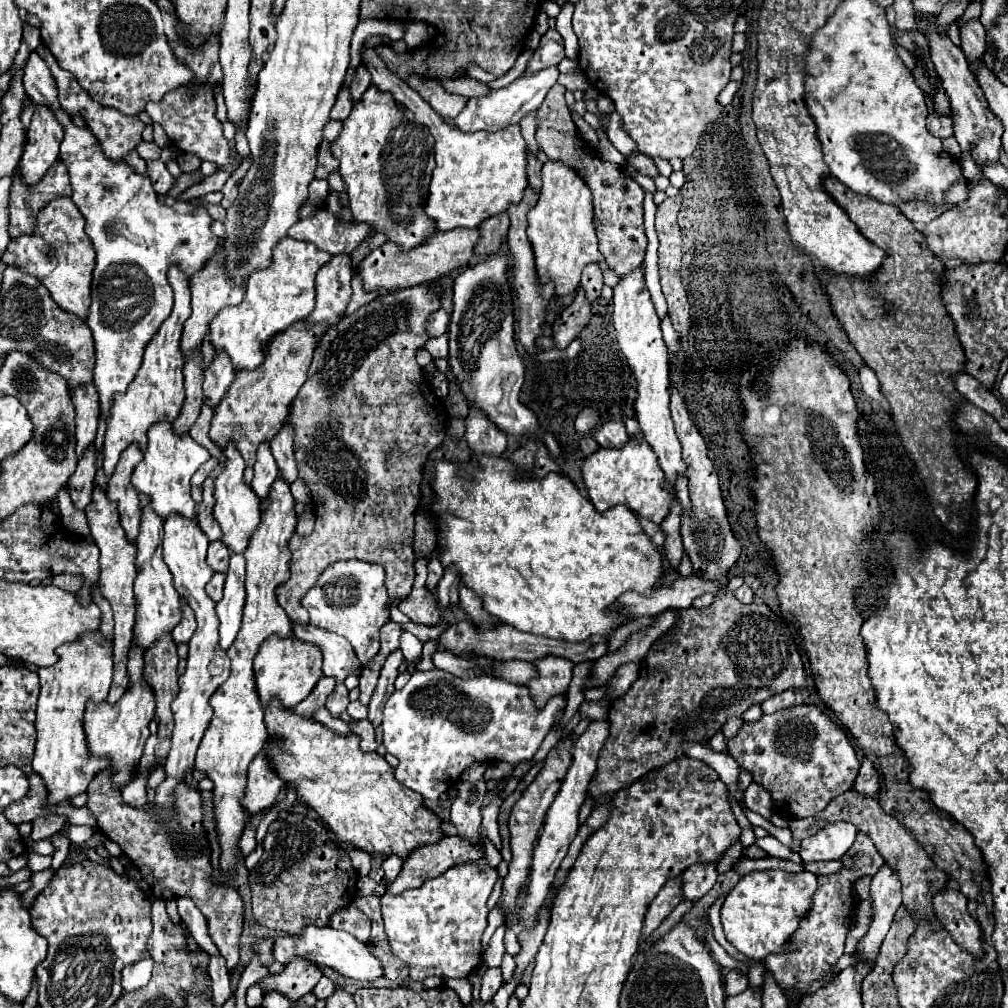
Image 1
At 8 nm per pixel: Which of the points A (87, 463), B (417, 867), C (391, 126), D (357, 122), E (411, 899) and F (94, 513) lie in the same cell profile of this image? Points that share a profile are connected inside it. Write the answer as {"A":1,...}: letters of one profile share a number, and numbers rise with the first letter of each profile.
{"A":1,"B":2,"C":3,"D":3,"E":4,"F":5}

